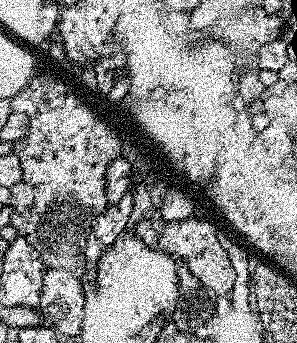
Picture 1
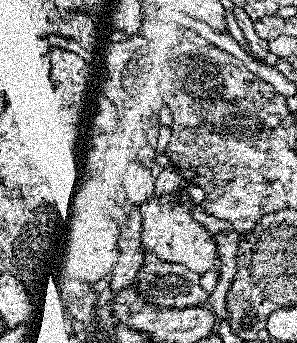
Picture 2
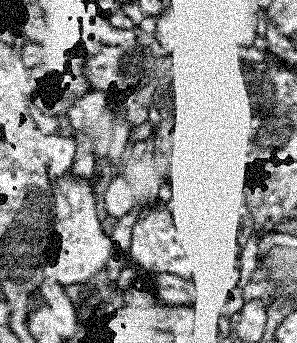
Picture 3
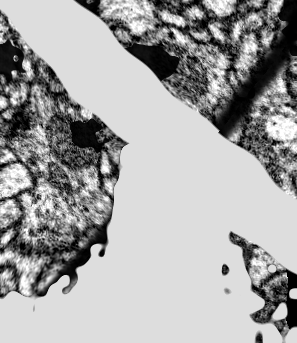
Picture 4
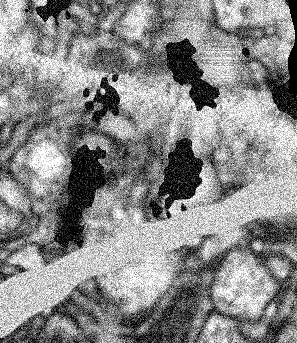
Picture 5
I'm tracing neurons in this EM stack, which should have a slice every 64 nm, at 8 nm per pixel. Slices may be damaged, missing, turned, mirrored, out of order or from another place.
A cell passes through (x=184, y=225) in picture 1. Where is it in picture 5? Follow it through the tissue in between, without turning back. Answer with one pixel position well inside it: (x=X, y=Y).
(x=243, y=286)

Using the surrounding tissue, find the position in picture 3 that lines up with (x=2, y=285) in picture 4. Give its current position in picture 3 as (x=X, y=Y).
(x=279, y=232)

